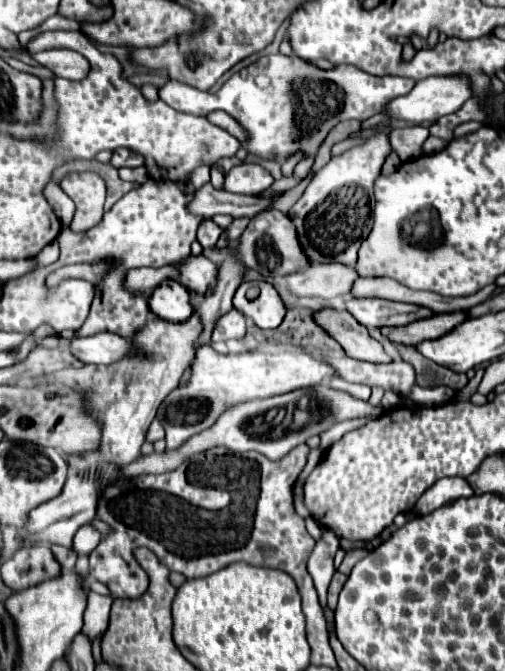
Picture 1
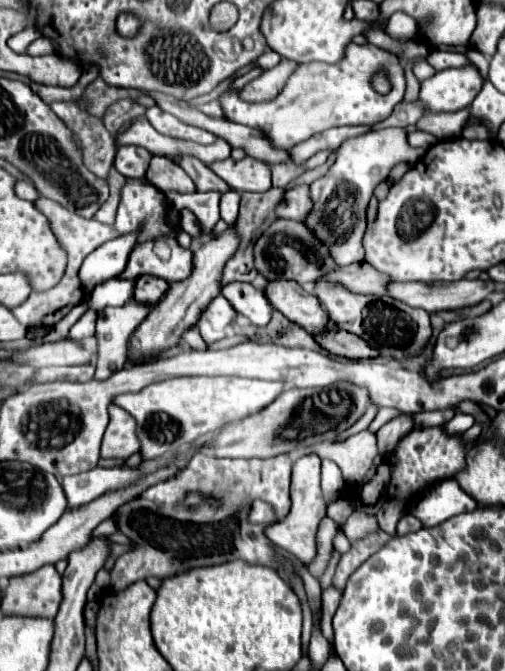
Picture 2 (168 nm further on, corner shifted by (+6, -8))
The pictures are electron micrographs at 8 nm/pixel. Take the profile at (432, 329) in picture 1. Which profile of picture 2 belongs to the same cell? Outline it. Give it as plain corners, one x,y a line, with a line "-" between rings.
328,330
322,334
314,334
314,340
330,354
334,356
342,356
342,358
352,358
352,360
360,360
360,358
372,358
378,356
378,352
374,348
370,348
364,340
360,340
358,336
344,332
344,330

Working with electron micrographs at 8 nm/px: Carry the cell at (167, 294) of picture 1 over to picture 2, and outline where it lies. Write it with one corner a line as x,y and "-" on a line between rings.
138,276
134,284
134,298
142,304
156,304
164,292
168,290
168,282
156,276

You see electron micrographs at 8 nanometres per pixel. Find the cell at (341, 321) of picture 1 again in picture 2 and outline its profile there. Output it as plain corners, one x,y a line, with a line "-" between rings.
272,280
264,288
264,296
268,302
282,312
288,320
298,322
310,334
328,330
328,314
320,306
318,298
306,292
292,280

